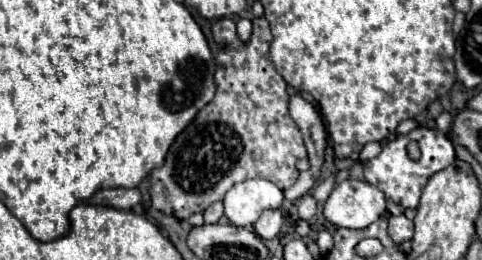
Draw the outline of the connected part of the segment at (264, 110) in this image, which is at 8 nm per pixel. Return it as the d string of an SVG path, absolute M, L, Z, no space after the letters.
M220 18L212 26L212 36L226 46L214 60L214 100L176 136L164 164L150 172L154 208L178 220L204 212L212 202L222 200L234 184L248 178L264 178L286 190L298 178L296 162L306 156L302 134L288 114L288 84L270 62L272 32L268 22L254 18L250 42L240 42L234 20Z

